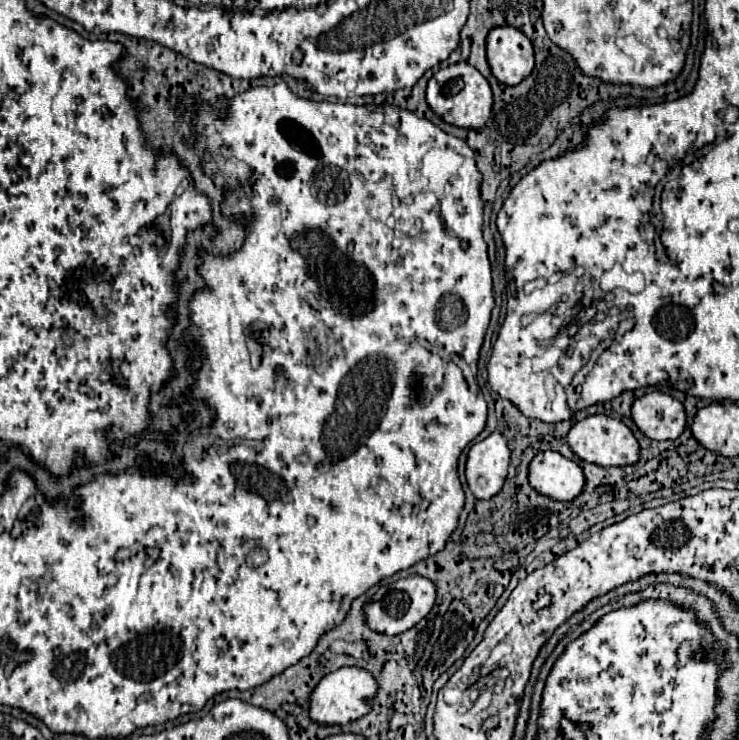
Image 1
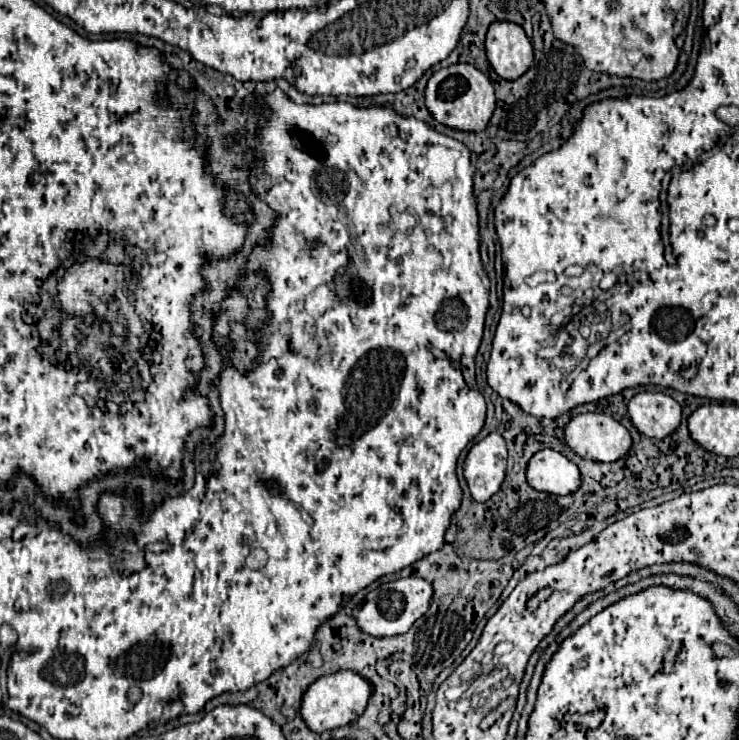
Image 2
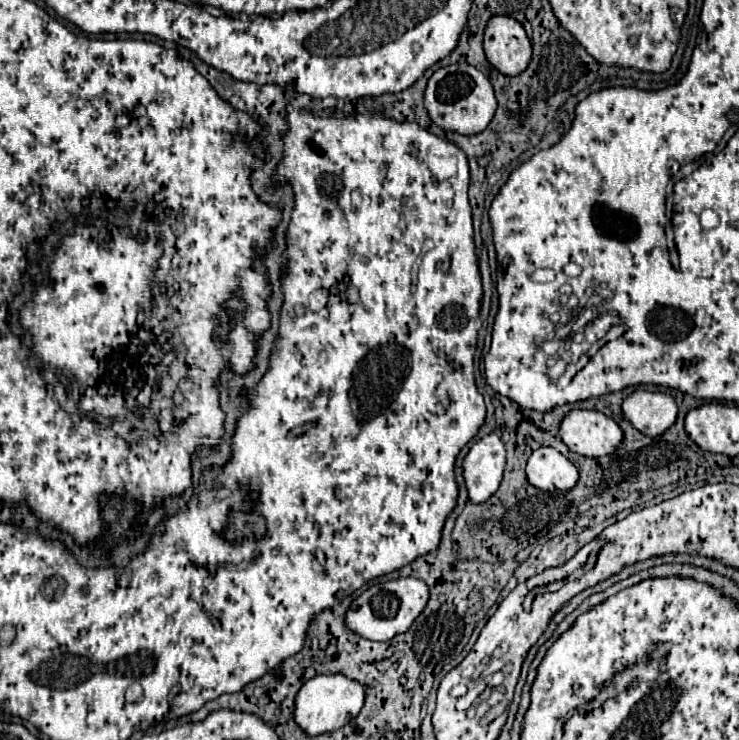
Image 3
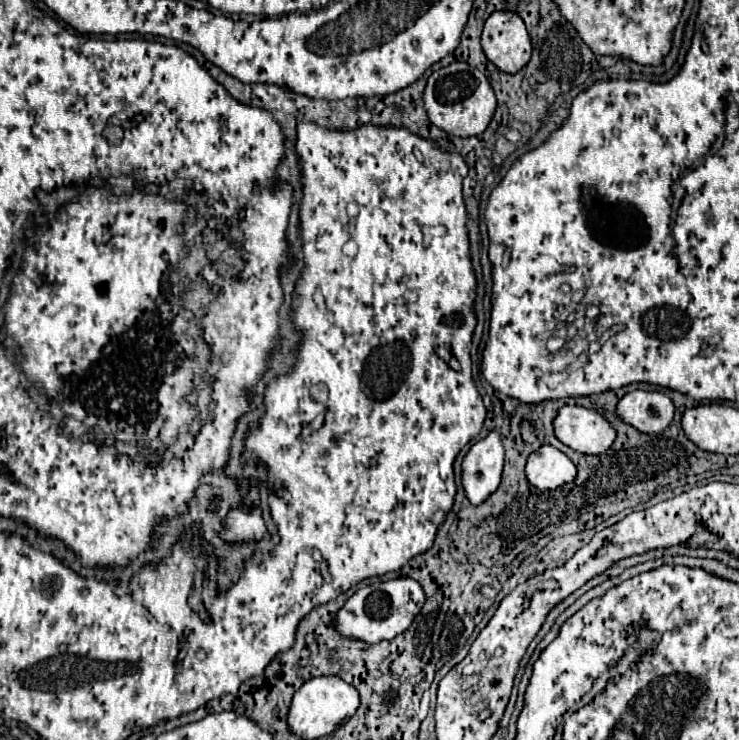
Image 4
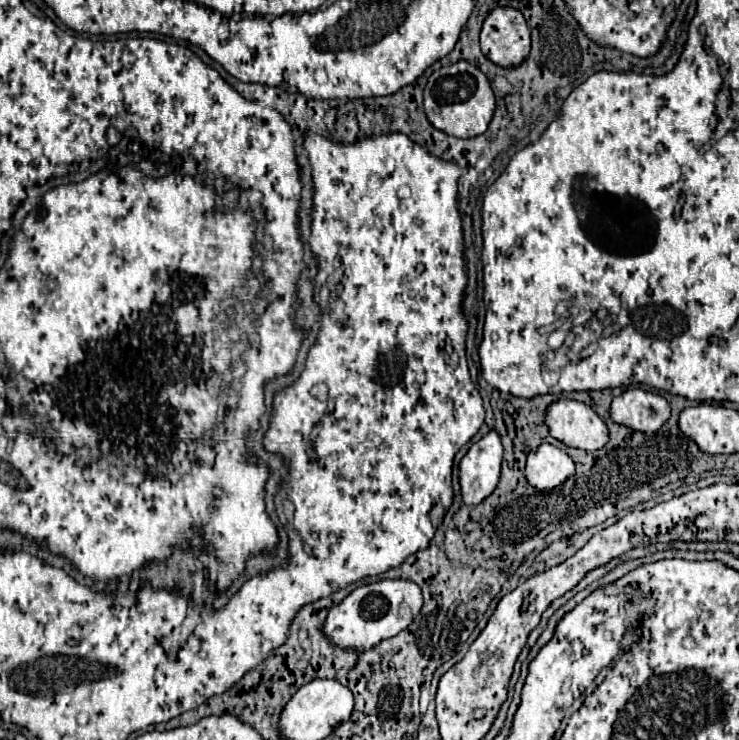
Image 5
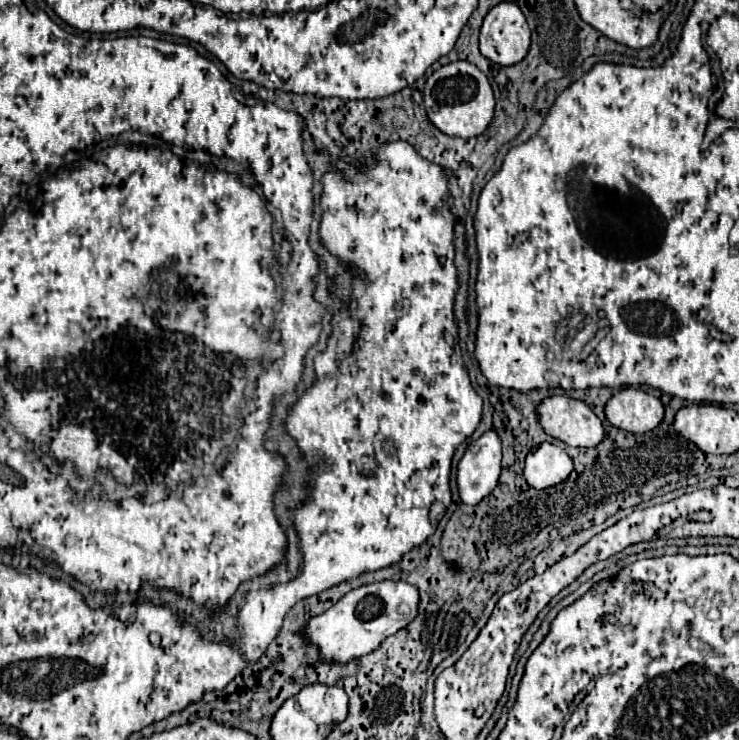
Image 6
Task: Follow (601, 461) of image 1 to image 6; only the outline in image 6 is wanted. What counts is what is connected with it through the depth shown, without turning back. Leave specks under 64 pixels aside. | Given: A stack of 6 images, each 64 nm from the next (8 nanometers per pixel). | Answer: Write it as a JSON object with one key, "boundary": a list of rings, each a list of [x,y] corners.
{"boundary":[[[550,396],[542,400],[538,414],[546,434],[568,446],[594,448],[604,440],[600,418],[582,400],[568,396]]]}

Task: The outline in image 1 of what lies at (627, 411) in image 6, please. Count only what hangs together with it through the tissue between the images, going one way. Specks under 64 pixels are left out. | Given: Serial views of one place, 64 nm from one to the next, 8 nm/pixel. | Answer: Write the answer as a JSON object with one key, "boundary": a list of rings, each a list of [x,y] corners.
{"boundary":[[[650,392],[638,398],[632,404],[632,418],[652,440],[678,438],[688,426],[682,402],[664,392]]]}

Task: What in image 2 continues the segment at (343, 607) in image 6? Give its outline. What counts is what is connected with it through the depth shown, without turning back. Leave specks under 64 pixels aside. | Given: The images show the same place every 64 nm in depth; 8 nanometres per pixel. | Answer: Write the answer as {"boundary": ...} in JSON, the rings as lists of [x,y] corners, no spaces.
{"boundary":[[[410,576],[410,578],[398,578],[388,584],[380,584],[376,590],[372,590],[366,600],[354,610],[358,626],[370,634],[370,636],[396,636],[410,630],[410,626],[426,614],[432,600],[432,584],[424,578]]]}

